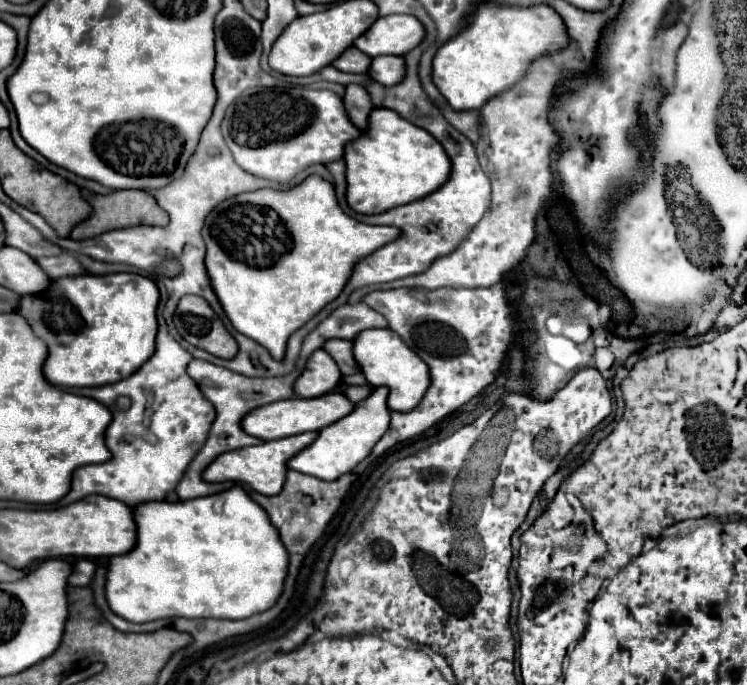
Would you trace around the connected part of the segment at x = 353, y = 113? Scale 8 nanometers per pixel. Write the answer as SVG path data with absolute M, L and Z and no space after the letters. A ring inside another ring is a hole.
M347 85L343 103L351 123L355 123L355 127L365 131L369 125L369 113L375 109L367 89L363 85Z

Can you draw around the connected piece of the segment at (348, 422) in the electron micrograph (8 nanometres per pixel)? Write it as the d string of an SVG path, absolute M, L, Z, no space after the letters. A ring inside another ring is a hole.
M377 387L373 393L363 401L355 405L355 413L343 417L339 423L333 423L331 427L325 427L319 431L319 437L311 443L311 447L303 449L303 453L297 453L287 465L293 471L307 473L325 481L335 481L343 475L347 475L351 469L355 469L375 447L375 443L385 435L391 421L391 411L387 407L389 391L387 387Z

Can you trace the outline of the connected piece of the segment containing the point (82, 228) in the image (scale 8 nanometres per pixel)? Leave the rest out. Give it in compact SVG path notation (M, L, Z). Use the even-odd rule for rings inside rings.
M113 191L109 195L93 195L91 197L91 207L93 207L91 217L87 221L79 223L71 231L71 239L83 241L83 239L91 239L91 237L97 237L97 235L113 231L113 229L137 227L137 225L165 227L169 223L169 215L157 205L155 197L151 193L147 193L147 191ZM111 195L119 195L119 197L111 197Z

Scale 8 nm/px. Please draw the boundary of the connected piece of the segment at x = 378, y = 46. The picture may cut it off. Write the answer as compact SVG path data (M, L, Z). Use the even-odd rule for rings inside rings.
M413 15L379 17L367 33L363 33L355 47L369 57L379 55L407 55L425 39L425 27Z

